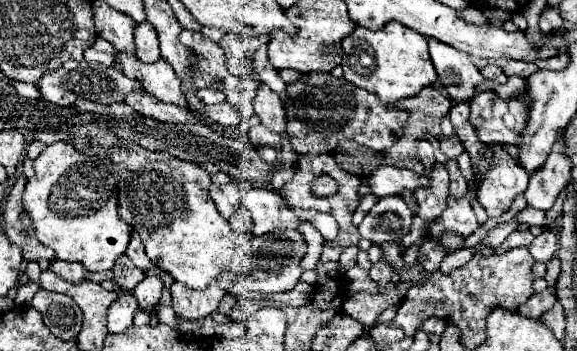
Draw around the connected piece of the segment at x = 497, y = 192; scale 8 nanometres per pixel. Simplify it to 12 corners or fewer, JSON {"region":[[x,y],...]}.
{"region":[[502,149],[482,175],[478,201],[500,217],[528,187],[526,171]]}

